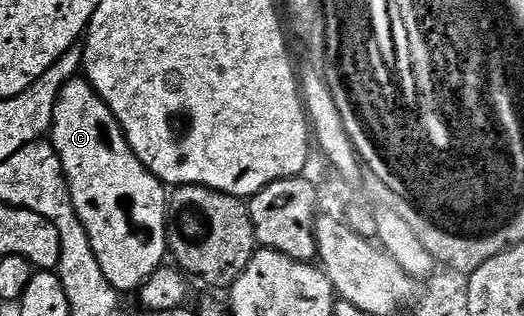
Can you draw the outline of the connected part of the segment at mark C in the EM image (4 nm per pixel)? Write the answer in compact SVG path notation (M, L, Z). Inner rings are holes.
M87 79L68 81L58 95L52 116L50 140L64 168L64 180L72 196L72 206L88 236L92 254L98 259L100 270L113 289L137 289L148 276L165 264L168 253L168 198L165 186L136 158L124 130L106 102L97 95Z

